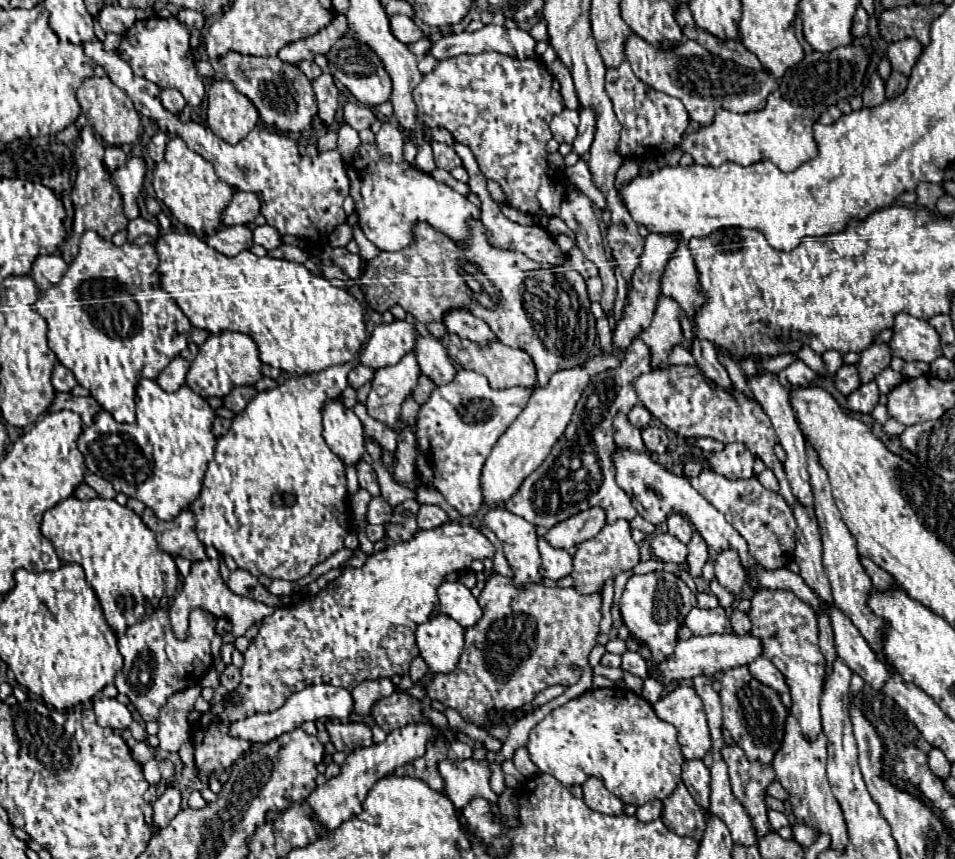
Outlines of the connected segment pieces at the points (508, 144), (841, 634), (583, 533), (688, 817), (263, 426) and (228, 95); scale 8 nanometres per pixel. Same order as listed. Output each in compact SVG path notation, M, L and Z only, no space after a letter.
M499 52L483 54L461 54L455 58L441 60L437 68L423 76L423 82L413 90L419 118L427 128L447 128L457 142L469 146L479 162L479 168L489 180L501 184L507 202L527 214L557 216L565 196L565 180L557 180L549 174L545 144L551 140L549 124L565 104L557 90L551 90L553 76L537 58L517 60Z
M829 604L827 614L835 632L835 648L839 658L867 684L871 684L875 690L881 690L881 686L889 678L887 666L877 660L875 652L869 648L865 638L839 608Z
M591 508L591 510L579 512L559 524L555 524L553 528L549 528L545 534L545 540L553 548L569 550L571 546L581 544L581 542L593 538L595 534L599 534L599 530L603 526L605 526L605 510Z
M679 784L677 790L663 800L663 824L679 834L679 836L695 836L697 842L703 838L705 832L705 812L697 806L697 802L691 798L685 784Z
M351 360L347 364L341 366L331 366L323 372L315 372L315 374L305 374L305 376L297 376L297 378L289 378L283 384L279 384L273 390L263 390L259 392L249 404L247 408L237 414L233 418L233 426L231 430L221 436L217 440L217 448L215 448L215 458L207 464L207 472L205 472L205 480L203 480L203 490L199 494L199 498L191 504L191 512L195 514L197 520L197 536L205 546L213 546L219 554L223 556L231 556L239 568L251 572L253 576L269 576L271 580L281 578L281 580L289 580L289 582L297 582L303 576L307 576L311 572L313 566L325 562L331 554L335 554L337 550L343 548L343 538L347 536L347 480L345 480L345 464L341 462L341 458L337 454L333 454L329 450L329 446L323 440L323 424L321 424L321 410L323 404L331 398L341 396L341 392L347 388L347 374L359 364L359 360Z
M217 80L209 88L207 126L215 136L229 144L241 142L259 124L257 108L251 100L239 94L231 82Z

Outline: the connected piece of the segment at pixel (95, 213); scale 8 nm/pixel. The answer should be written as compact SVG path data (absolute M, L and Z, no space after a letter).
M87 124L81 128L79 134L79 142L75 148L75 160L77 160L77 178L73 184L73 192L71 192L71 200L73 200L73 208L75 208L75 218L73 218L73 230L71 236L67 238L67 242L61 248L61 256L67 264L73 262L73 258L79 252L79 240L83 236L83 232L93 230L97 232L103 240L111 240L111 236L119 230L127 228L127 218L123 214L123 206L121 206L121 194L117 192L117 188L111 184L111 178L103 166L103 142L95 136L95 130Z

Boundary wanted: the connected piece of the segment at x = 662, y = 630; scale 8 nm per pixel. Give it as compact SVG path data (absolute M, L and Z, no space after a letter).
M655 570L643 576L631 576L625 584L623 596L619 600L619 610L623 624L629 628L631 636L651 650L653 662L665 662L673 656L677 644L677 630L683 626L687 612L697 604L695 594L687 584L671 572Z

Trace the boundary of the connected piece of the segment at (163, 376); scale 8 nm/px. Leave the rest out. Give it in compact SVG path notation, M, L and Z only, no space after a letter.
M181 356L173 358L171 364L159 374L157 384L165 390L165 392L175 392L185 384L185 374L189 370L189 362L183 360Z

